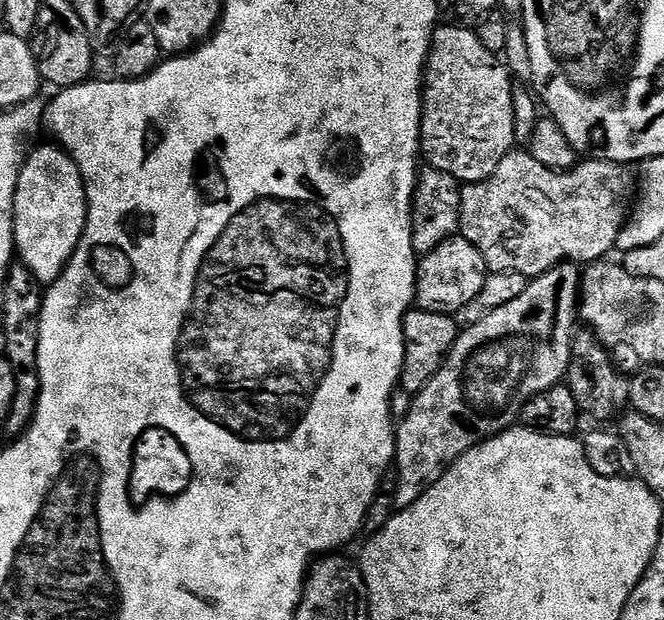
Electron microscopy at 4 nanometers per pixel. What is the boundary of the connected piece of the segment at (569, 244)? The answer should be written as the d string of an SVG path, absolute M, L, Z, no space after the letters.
M513 150L507 152L502 158L502 162L498 162L498 170L494 170L494 174L490 174L490 178L486 178L477 184L464 184L460 189L460 231L459 235L465 240L471 242L476 249L482 254L482 258L488 264L489 269L495 272L514 271L529 278L541 276L543 272L549 272L551 268L557 264L565 262L579 262L581 265L587 266L597 260L605 259L616 247L616 239L619 232L625 226L626 217L633 205L634 199L634 172L627 164L616 164L613 160L598 160L595 158L585 159L583 162L577 163L575 167L568 171L556 171L554 169L542 166L538 162L538 158L534 158L528 150Z

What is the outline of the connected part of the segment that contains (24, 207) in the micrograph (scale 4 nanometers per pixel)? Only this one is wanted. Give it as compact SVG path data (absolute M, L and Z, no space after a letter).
M52 142L47 143L27 153L18 178L16 201L10 213L12 232L16 236L15 251L24 267L29 268L34 278L44 286L53 284L64 273L64 267L76 253L76 247L88 221L88 195L84 189L79 164L74 163L63 148Z

